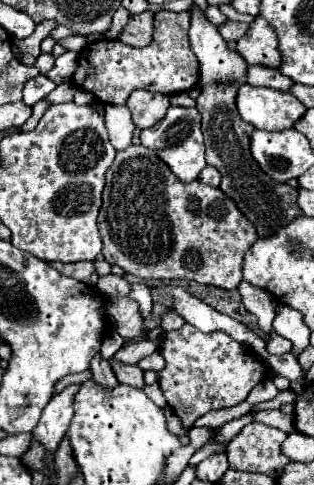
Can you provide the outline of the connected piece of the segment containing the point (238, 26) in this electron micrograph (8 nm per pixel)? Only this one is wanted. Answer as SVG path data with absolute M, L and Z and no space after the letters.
M227 20L223 26L219 26L219 34L221 34L225 40L239 40L239 38L247 32L247 28L249 28L249 24Z

